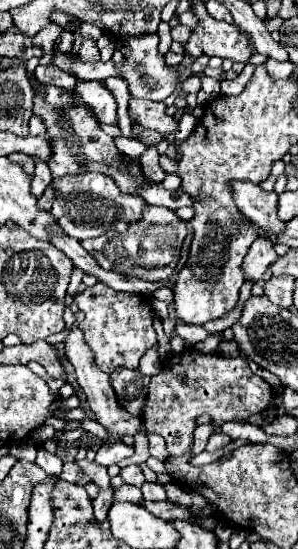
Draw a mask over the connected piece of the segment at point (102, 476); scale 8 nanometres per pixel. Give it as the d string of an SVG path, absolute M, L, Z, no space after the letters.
M79 460L77 464L91 478L91 482L95 482L99 488L109 488L109 474L107 474L105 466L99 466L99 464L91 462L91 460Z

